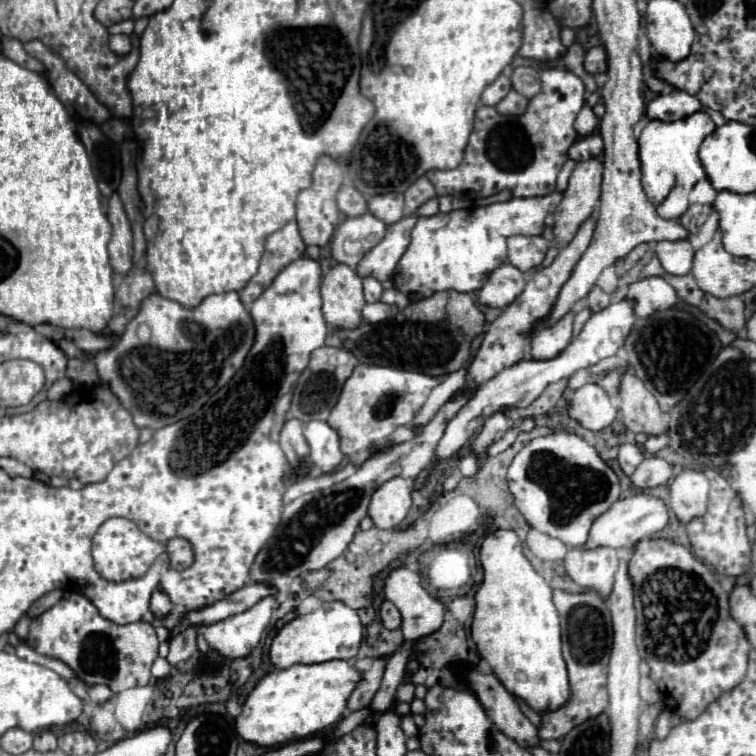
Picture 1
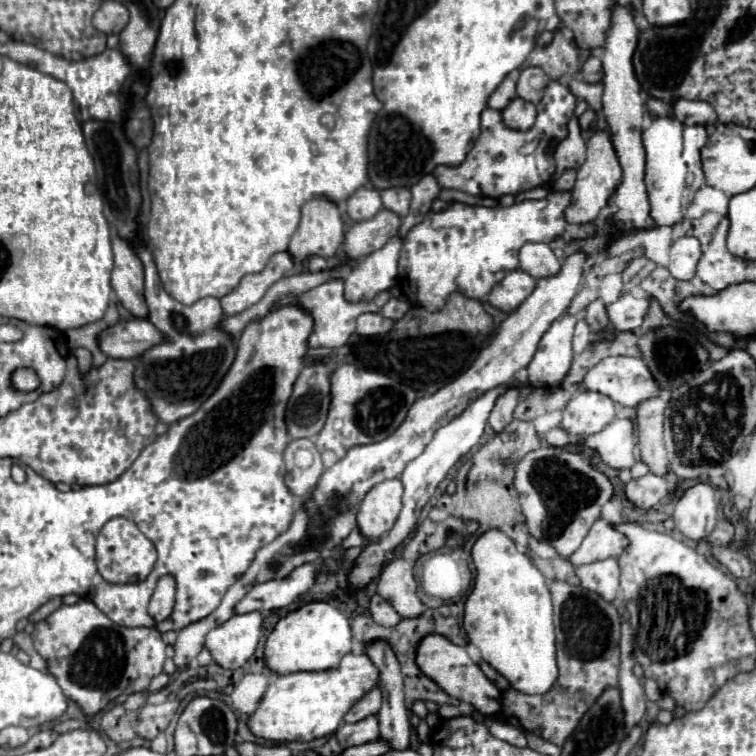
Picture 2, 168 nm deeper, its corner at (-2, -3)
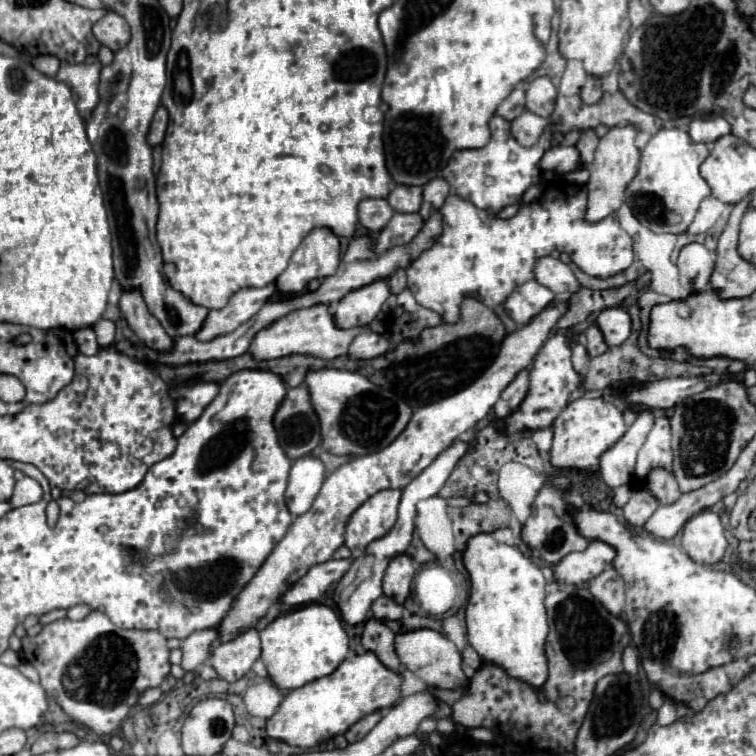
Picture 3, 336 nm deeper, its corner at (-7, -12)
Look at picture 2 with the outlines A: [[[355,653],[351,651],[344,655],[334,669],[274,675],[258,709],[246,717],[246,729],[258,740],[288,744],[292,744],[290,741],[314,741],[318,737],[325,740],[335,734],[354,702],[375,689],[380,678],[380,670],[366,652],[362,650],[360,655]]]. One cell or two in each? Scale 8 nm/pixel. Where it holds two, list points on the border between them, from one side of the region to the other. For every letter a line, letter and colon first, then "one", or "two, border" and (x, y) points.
A: one

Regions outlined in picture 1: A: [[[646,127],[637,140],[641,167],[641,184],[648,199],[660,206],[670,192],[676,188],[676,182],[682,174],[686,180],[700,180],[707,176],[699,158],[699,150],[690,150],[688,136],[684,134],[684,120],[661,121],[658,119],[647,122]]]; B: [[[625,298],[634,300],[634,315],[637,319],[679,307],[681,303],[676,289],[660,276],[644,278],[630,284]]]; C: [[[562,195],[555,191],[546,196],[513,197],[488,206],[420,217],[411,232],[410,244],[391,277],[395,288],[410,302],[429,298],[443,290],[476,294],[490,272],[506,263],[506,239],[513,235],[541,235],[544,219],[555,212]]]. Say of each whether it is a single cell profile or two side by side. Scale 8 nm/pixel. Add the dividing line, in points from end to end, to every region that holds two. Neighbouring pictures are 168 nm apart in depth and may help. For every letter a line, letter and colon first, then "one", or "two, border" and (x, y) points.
A: one
B: one
C: one

